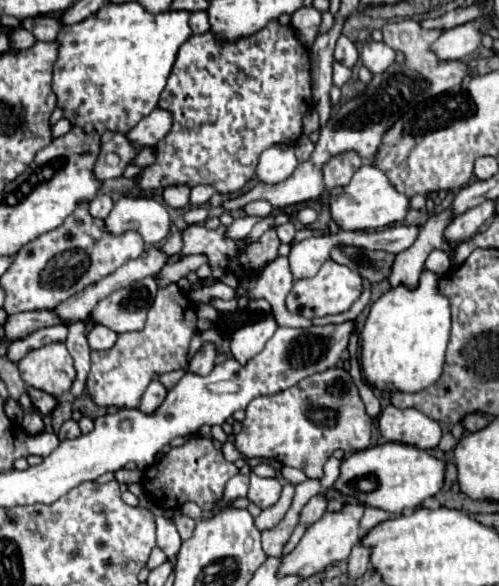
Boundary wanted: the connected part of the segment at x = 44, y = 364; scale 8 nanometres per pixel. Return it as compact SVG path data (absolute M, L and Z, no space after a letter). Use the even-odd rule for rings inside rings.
M52 342L32 350L18 362L22 380L38 390L58 398L70 390L76 380L74 360L64 342Z

